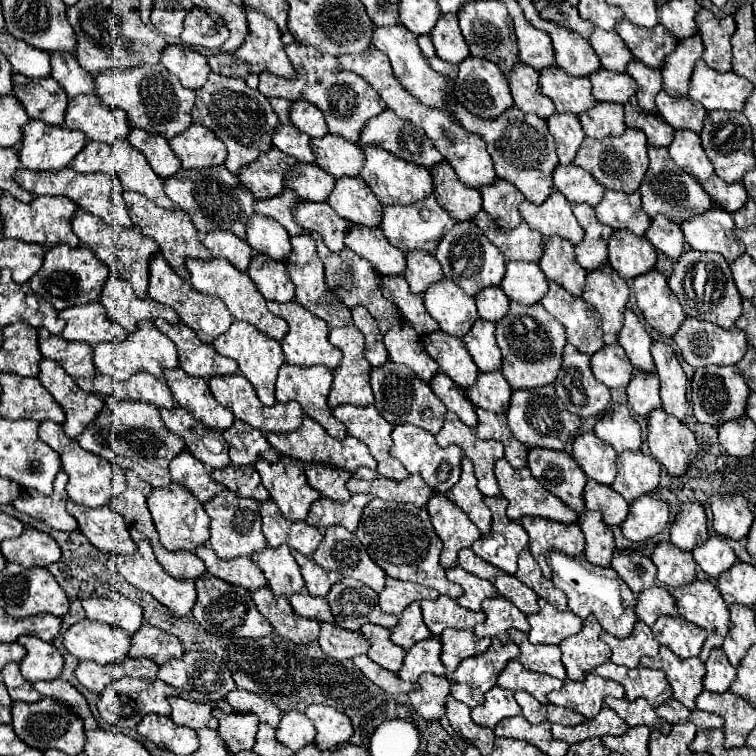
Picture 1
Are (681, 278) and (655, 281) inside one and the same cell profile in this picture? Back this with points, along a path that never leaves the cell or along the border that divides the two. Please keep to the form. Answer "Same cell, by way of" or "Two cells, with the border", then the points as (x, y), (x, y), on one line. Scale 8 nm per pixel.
Two cells, with the border (668, 279), (669, 288), (677, 296), (688, 317)

